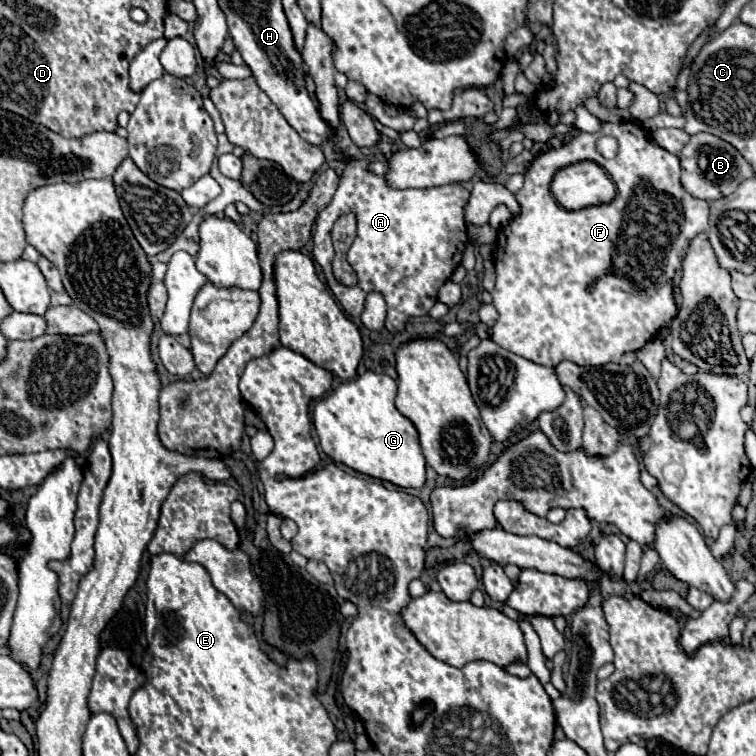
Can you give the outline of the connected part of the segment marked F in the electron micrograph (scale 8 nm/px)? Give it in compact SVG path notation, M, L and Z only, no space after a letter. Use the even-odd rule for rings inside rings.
M622 121L622 123L602 123L600 131L596 133L578 133L574 135L568 143L564 143L560 149L548 149L544 151L540 157L536 157L532 161L532 165L528 167L526 175L524 175L524 185L522 189L514 195L516 201L520 203L520 213L514 215L510 219L510 223L506 225L506 229L502 229L498 233L498 241L496 241L496 247L500 247L498 255L494 257L494 267L496 267L496 287L492 291L492 297L494 297L494 307L498 309L498 319L492 327L492 341L496 345L500 345L502 349L508 349L528 361L534 361L538 365L556 365L558 361L572 361L572 363L578 363L578 365L586 365L586 367L598 367L598 365L606 365L606 363L618 363L620 357L628 351L638 351L642 349L654 335L660 327L668 325L670 319L676 315L676 305L674 305L674 299L672 299L672 287L668 289L668 285L672 283L672 277L676 275L676 271L680 269L682 265L682 259L688 251L688 245L690 241L702 233L702 231L708 231L708 201L700 201L696 197L692 197L682 185L680 185L680 159L674 155L674 153L668 153L666 149L660 149L660 145L656 145L646 129L638 123L638 121ZM602 135L612 135L618 139L618 155L614 159L604 159L598 151L596 151L596 139L602 137ZM576 161L594 161L598 163L600 167L604 167L604 171L608 173L608 177L614 181L616 185L616 197L610 201L610 203L604 203L604 205L594 205L594 207L586 207L586 209L580 209L580 211L568 211L558 205L552 191L550 191L550 183L552 183L552 177L554 177L554 169L562 169L568 165L576 163Z

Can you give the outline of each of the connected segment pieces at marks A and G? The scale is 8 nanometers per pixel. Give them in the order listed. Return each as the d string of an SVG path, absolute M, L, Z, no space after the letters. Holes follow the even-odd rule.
M366 159L348 161L332 201L328 203L328 207L324 211L320 211L320 215L316 219L316 233L312 237L314 239L314 249L312 249L314 259L320 263L324 275L326 275L326 283L332 289L332 293L336 295L336 299L342 303L344 311L350 317L360 317L360 313L364 309L364 299L370 293L370 285L372 285L374 291L380 291L386 297L386 303L388 303L386 329L388 331L402 329L404 323L408 321L408 317L428 315L428 311L436 303L438 289L450 279L452 271L460 265L462 253L466 249L468 235L466 235L464 207L468 203L468 195L470 195L468 189L462 187L460 183L442 185L442 187L430 187L430 189L392 189L386 183L384 175L376 175L376 173L372 173L368 169ZM346 213L354 213L356 221L358 221L358 235L356 235L352 247L346 253L348 263L352 265L352 269L358 273L358 279L360 279L356 287L342 287L332 275L334 247L332 247L330 231L332 231L334 221L340 215L346 215Z
M366 371L328 391L314 405L312 421L322 451L334 461L404 489L420 489L426 483L426 461L420 451L416 427L394 407L396 389L398 385L392 377Z

